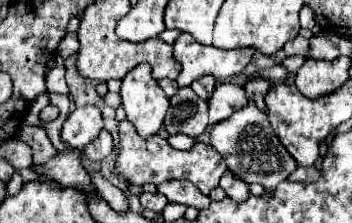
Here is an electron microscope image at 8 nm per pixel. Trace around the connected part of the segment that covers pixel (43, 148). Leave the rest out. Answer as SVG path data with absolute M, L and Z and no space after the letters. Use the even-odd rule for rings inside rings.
M21 126L23 132L23 140L33 148L33 166L43 166L45 162L49 162L49 158L57 156L57 150L53 148L45 130L39 126Z

